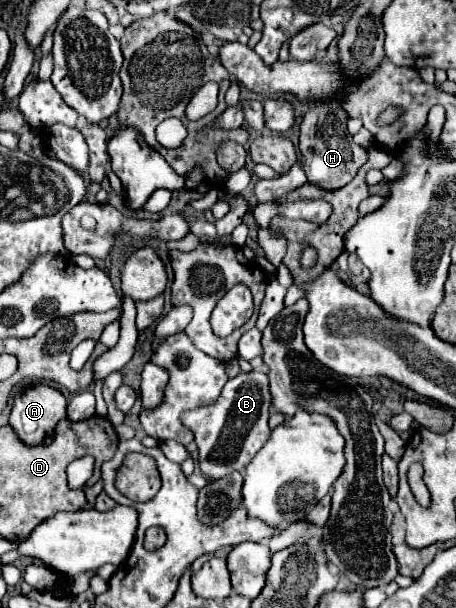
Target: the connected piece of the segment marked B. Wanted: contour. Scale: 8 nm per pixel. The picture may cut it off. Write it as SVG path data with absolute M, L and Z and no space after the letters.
M259 371L239 373L235 379L229 379L223 387L219 399L211 405L201 405L197 409L185 411L181 423L193 431L195 443L199 447L199 469L205 479L217 481L231 475L233 471L243 471L251 457L267 443L271 415L271 391L269 377Z

